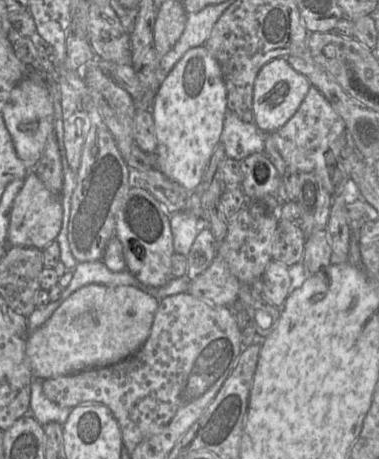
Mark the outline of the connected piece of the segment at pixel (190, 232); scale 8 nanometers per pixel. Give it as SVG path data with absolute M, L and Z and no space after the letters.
M184 210L170 214L170 227L175 253L187 255L198 232L208 228L208 224L204 219L197 218L191 211Z

